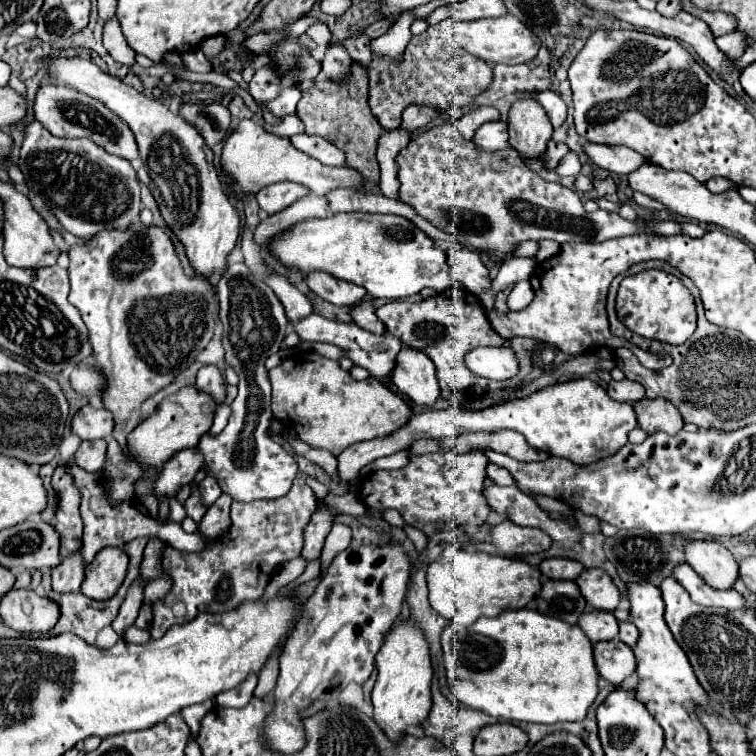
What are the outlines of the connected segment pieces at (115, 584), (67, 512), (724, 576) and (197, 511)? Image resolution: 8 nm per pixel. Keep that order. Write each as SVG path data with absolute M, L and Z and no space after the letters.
M119 547L101 549L87 567L81 591L95 601L105 601L117 593L127 575L129 557Z
M61 461L61 465L53 473L53 489L59 491L61 503L57 509L57 523L55 529L61 535L61 557L71 555L81 547L81 533L83 533L83 523L81 523L81 491L77 489L73 477L69 475L69 465Z
M691 541L685 547L685 555L687 555L687 563L713 589L733 589L733 583L739 579L739 563L729 553L729 549L717 541Z
M191 483L191 495L189 499L183 503L185 509L187 509L187 517L195 519L197 523L203 519L203 515L207 513L207 505L203 503L201 499L201 491L199 491L199 485L197 483Z

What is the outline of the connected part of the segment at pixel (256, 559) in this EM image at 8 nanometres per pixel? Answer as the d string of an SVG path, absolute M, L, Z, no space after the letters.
M297 471L291 491L275 501L233 503L231 527L217 539L207 539L211 543L203 551L183 553L169 547L163 553L163 571L171 577L173 585L163 599L151 603L153 623L149 633L153 639L163 637L171 625L189 623L205 609L223 613L265 593L277 567L301 555L303 527L317 509L317 497L305 479L307 475Z

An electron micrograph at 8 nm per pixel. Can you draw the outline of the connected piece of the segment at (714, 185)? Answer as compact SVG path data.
M713 177L705 183L705 187L711 191L711 193L723 193L723 191L731 191L731 189L739 189L737 183L733 183L731 179L725 179L725 177Z

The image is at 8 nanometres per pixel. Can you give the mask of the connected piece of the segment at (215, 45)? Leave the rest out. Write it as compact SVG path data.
M217 35L217 37L209 37L209 39L205 39L205 41L201 43L199 49L201 49L209 59L213 59L213 57L217 57L225 47L227 47L227 37Z

